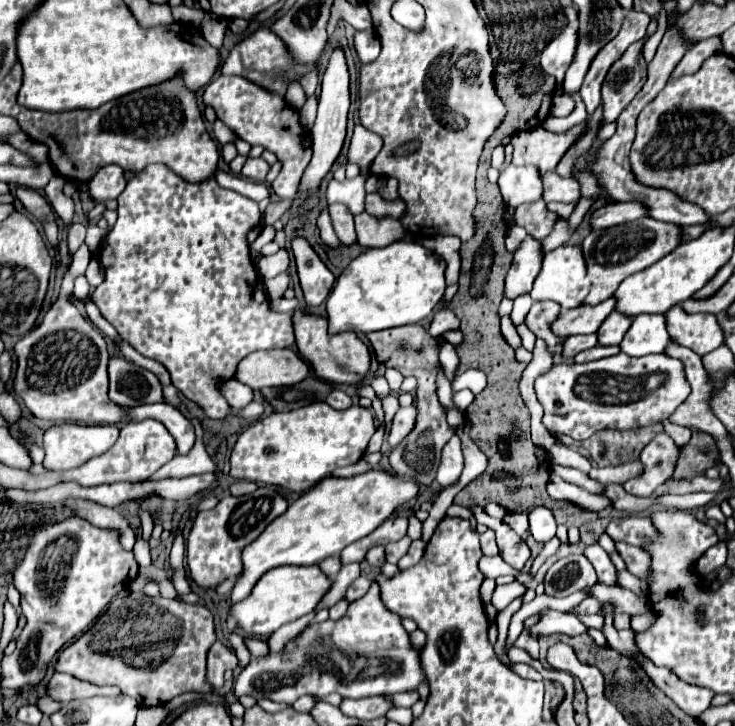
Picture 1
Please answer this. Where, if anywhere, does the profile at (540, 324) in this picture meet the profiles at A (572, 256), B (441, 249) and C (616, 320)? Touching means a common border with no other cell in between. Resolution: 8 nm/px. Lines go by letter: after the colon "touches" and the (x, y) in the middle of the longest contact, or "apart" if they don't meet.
A: touches (551, 300)
B: apart
C: apart

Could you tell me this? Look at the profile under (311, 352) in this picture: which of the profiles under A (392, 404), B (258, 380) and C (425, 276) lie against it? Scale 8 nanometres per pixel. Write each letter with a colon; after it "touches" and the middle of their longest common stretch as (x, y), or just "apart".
A: apart
B: touches (304, 358)
C: touches (337, 333)

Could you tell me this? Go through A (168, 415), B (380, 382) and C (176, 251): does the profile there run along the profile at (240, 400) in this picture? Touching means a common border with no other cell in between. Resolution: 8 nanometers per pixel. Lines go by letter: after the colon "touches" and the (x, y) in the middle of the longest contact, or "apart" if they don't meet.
A: apart
B: apart
C: touches (223, 394)

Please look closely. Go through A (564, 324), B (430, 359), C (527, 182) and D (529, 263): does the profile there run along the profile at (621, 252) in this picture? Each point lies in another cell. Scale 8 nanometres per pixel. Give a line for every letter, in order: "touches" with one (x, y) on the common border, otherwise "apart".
A: touches (599, 302)
B: apart
C: apart
D: apart

